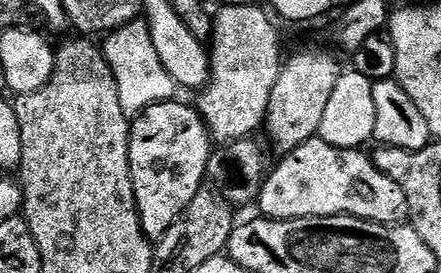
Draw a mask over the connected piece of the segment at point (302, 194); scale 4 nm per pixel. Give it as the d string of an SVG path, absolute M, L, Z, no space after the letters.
M312 138L304 141L292 153L281 156L278 164L269 168L262 188L259 191L256 207L267 219L299 219L300 217L332 217L333 215L351 215L377 223L401 223L407 218L404 189L392 181L390 175L376 169L373 158L362 149L328 145L328 141Z

